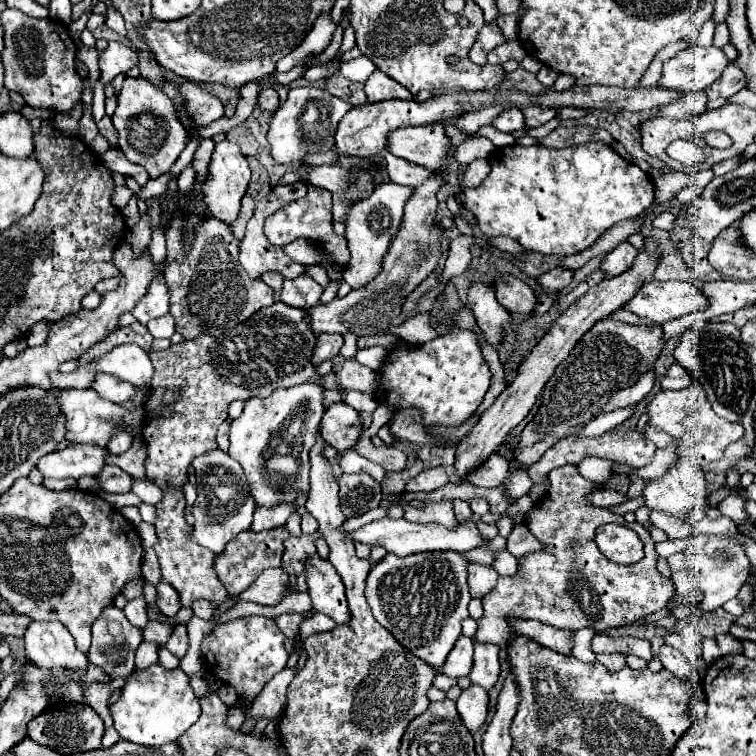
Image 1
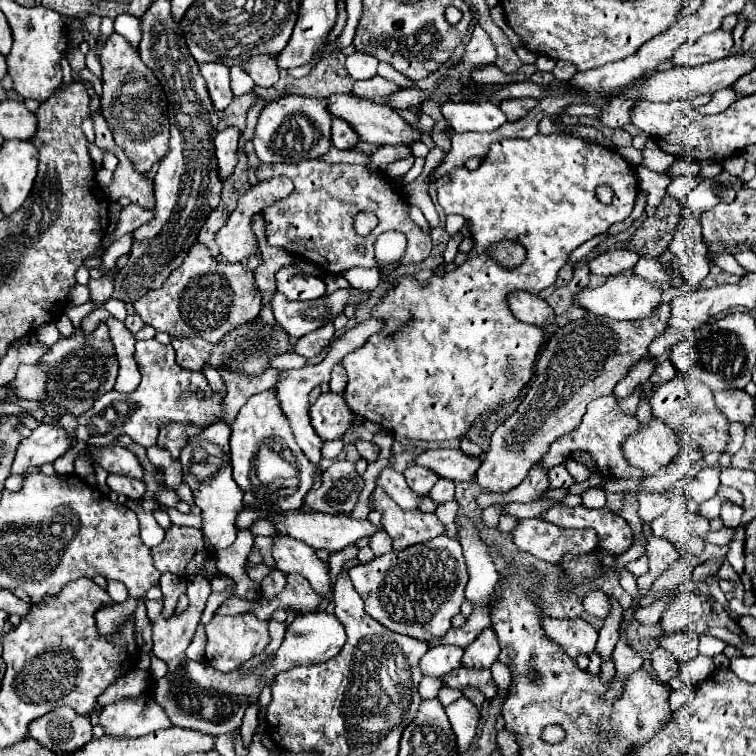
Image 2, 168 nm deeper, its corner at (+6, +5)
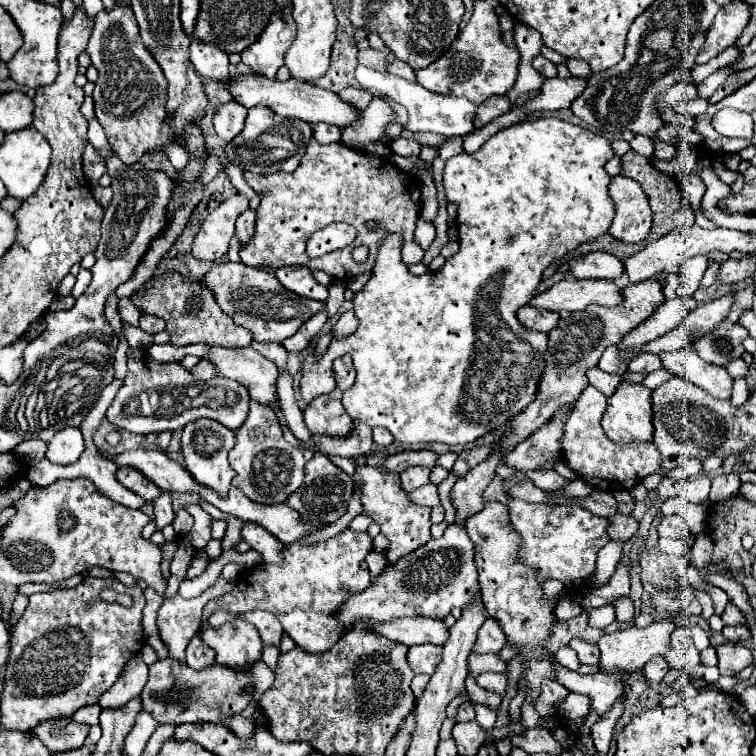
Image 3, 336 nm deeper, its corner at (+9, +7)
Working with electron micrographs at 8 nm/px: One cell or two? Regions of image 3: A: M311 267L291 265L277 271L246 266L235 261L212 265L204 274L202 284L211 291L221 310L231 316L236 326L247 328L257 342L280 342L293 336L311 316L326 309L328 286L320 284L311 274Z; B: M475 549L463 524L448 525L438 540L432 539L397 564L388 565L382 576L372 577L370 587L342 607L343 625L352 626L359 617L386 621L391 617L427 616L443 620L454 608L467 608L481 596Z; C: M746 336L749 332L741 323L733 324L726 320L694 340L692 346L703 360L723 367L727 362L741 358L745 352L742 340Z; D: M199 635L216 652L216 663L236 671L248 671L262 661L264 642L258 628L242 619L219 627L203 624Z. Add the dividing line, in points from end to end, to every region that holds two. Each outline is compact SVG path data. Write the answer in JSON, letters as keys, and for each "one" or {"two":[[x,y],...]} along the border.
{"A":{"two":[[274,271],[274,275],[291,291],[302,297],[317,299],[325,303]]},"B":"one","C":"one","D":"one"}

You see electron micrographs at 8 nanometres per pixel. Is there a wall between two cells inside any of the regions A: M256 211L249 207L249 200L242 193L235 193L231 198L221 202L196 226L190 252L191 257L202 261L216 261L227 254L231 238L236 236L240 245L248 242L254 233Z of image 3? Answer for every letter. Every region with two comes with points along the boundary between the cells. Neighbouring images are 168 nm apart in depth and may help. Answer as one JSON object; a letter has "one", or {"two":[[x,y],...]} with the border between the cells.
{"A":{"two":[[248,207],[235,220],[236,235]]}}

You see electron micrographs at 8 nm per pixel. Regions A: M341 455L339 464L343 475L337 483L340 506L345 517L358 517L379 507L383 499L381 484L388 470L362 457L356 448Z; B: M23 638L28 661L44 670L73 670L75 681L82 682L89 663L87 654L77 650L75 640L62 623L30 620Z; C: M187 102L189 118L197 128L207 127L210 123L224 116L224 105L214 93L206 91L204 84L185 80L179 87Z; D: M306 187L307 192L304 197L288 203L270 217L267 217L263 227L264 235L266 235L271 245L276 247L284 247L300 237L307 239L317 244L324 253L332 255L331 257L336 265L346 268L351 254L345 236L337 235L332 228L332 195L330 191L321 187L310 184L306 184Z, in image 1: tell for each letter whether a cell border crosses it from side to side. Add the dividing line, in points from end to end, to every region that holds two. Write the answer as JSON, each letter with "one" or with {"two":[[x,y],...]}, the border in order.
{"A":{"two":[[343,474],[366,472],[380,484]]},"B":"one","C":"one","D":"one"}

